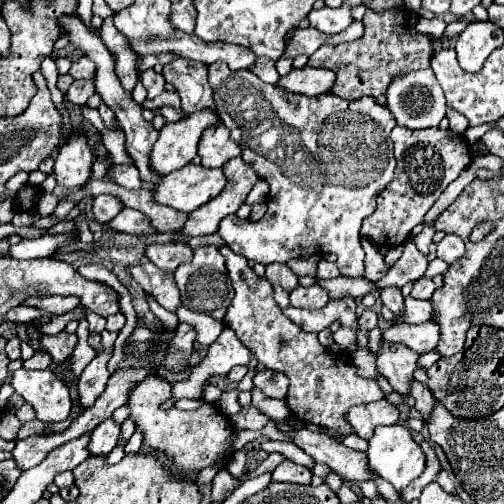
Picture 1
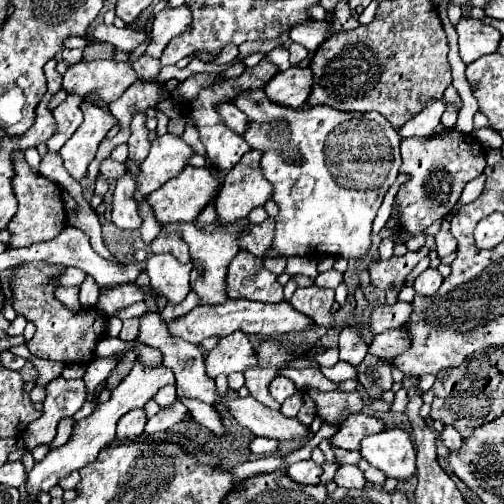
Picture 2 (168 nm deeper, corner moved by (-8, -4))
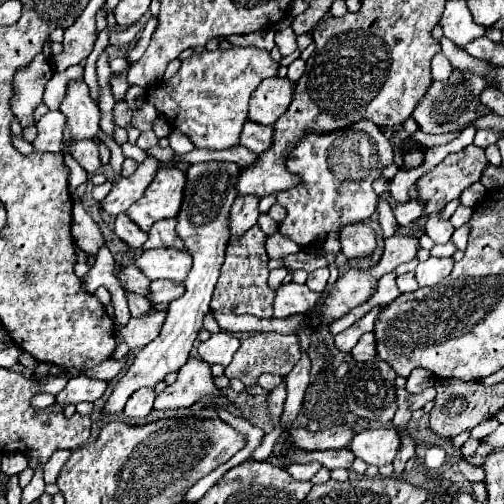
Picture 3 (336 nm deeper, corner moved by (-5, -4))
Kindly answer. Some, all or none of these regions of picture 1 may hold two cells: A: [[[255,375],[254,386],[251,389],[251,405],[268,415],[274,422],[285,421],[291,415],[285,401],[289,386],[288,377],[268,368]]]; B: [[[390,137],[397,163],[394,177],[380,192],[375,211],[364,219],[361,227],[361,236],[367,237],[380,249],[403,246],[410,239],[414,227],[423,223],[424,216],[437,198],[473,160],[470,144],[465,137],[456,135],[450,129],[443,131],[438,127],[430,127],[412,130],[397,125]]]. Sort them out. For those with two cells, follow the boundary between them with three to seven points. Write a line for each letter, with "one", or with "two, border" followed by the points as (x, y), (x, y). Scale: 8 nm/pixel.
A: two, border (254, 386), (265, 396), (284, 400)
B: one

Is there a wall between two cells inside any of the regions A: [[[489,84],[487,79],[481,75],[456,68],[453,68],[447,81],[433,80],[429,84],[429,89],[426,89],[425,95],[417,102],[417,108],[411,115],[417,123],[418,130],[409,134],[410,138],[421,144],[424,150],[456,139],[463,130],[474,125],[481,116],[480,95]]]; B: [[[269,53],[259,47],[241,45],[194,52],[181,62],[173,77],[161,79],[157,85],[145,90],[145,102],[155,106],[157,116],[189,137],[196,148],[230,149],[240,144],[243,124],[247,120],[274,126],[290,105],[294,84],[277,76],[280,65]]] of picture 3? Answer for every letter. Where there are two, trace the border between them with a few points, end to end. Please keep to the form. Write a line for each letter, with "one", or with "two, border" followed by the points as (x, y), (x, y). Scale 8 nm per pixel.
A: two, border (418, 130), (425, 133), (439, 134), (456, 130), (461, 132)
B: two, border (276, 76), (273, 75), (265, 78), (252, 91), (247, 103), (246, 117), (248, 119)

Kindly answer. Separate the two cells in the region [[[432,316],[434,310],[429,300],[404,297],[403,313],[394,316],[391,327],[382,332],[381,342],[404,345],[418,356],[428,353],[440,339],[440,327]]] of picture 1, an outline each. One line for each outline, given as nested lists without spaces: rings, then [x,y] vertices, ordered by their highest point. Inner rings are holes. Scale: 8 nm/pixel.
[[[404,297],[403,313],[394,316],[393,324],[408,323],[417,324],[431,321],[434,310],[429,300],[414,299],[414,297]]]
[[[431,320],[417,324],[392,323],[389,329],[382,332],[381,342],[404,345],[419,356],[434,349],[439,339],[440,327]]]

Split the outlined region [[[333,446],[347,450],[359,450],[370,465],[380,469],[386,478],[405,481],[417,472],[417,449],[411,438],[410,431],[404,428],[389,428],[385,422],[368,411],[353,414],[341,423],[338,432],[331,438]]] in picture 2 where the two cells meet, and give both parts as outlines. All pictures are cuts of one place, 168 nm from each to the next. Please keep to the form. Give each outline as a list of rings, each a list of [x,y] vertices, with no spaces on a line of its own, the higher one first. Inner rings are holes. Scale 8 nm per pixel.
[[[368,411],[353,414],[341,423],[338,432],[331,438],[333,446],[347,450],[360,450],[364,437],[380,433],[386,427],[385,422]]]
[[[385,427],[380,433],[364,437],[359,452],[386,478],[405,481],[417,472],[417,449],[408,429]]]

